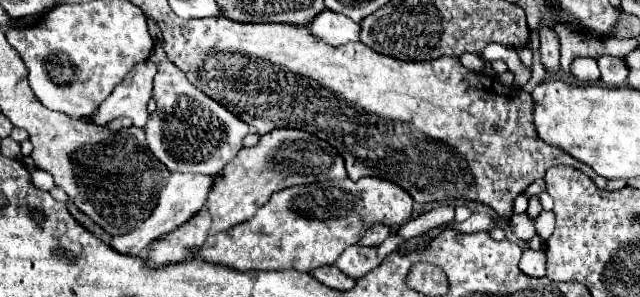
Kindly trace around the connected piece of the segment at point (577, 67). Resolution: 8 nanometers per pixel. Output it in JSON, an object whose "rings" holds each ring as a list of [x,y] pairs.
{"rings":[[[579,57],[572,63],[570,69],[580,83],[596,83],[600,79],[598,63],[592,57]]]}

